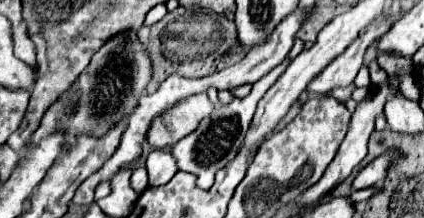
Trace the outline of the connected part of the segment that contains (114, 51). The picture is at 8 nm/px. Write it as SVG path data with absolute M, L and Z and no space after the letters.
M125 32L125 34L119 34L119 36L111 38L91 58L91 64L85 68L85 72L79 74L79 78L75 80L77 88L81 90L79 108L71 116L67 116L63 112L71 90L65 92L63 98L59 102L55 102L47 110L47 114L43 116L39 130L31 136L31 144L35 146L41 138L45 138L45 136L49 136L51 132L57 132L57 130L65 132L67 144L63 148L67 148L69 142L73 142L79 134L103 136L103 132L107 132L115 122L127 120L131 116L131 112L133 112L141 92L147 88L149 80L151 80L151 60L147 56L145 46L137 38L137 32Z

